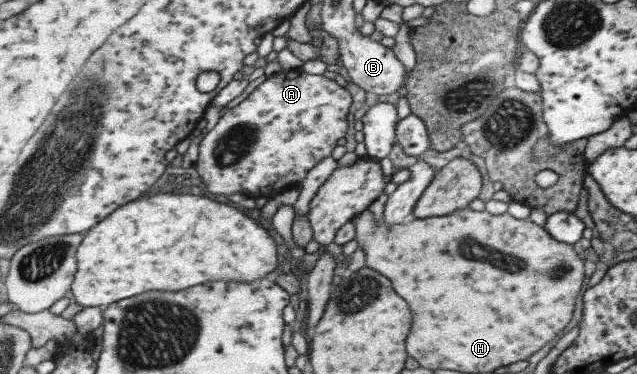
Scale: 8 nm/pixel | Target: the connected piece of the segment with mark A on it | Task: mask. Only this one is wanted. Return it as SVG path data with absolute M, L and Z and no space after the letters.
M300 69L278 71L251 89L237 105L227 109L199 140L193 176L211 194L270 196L284 188L299 185L305 173L321 159L330 156L335 142L345 136L345 116L350 104L349 93L323 75L307 74Z

